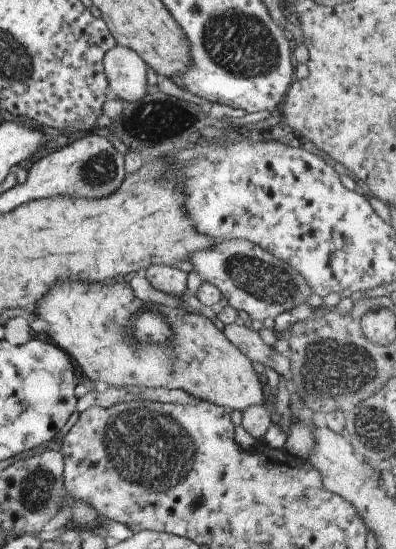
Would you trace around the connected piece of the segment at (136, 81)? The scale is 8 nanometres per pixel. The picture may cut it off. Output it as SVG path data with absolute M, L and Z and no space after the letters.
M115 45L102 60L108 94L122 102L137 102L150 89L146 82L147 64L133 50Z

